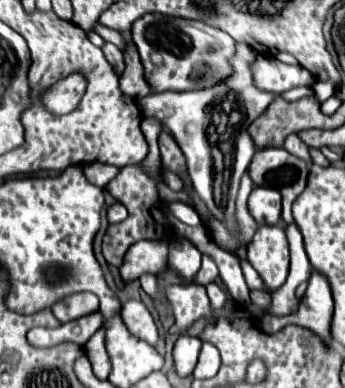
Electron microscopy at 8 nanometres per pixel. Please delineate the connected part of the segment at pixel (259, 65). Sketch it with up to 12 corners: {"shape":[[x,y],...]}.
{"shape":[[259,54],[253,80],[259,90],[281,94],[311,86],[313,74],[301,64],[287,66]]}

